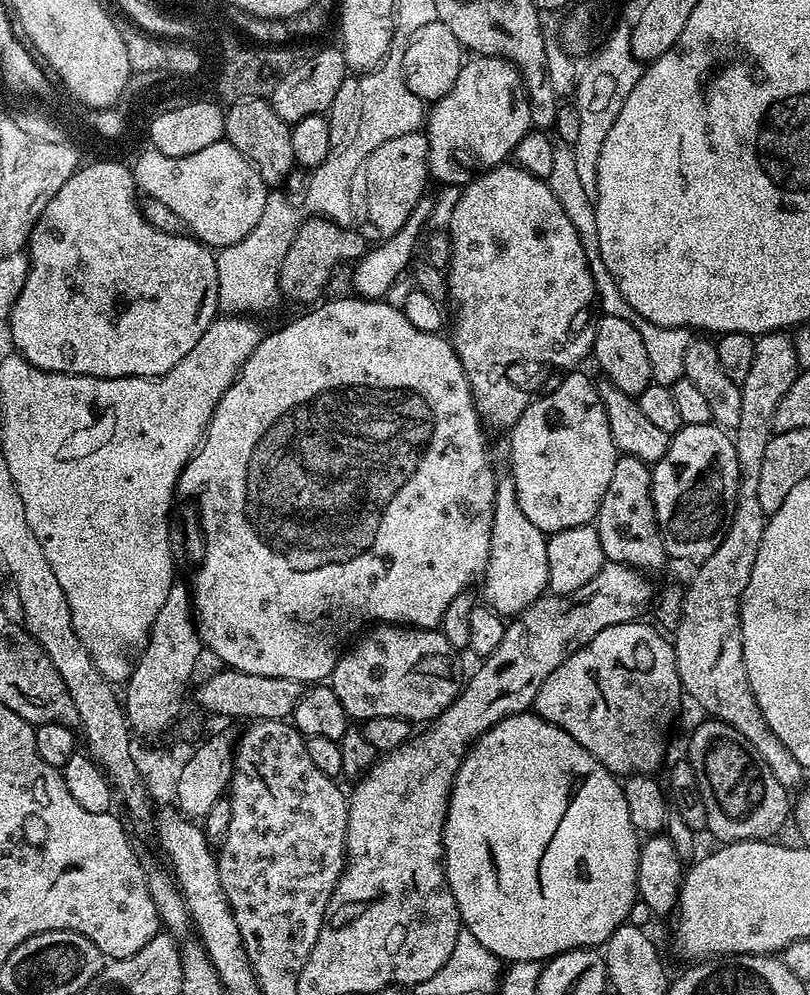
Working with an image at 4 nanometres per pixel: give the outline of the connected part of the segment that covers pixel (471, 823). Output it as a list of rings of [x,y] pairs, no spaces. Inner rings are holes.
[[[526,711],[520,712],[516,716],[507,716],[505,720],[498,721],[492,728],[487,728],[465,754],[464,760],[460,764],[460,768],[456,772],[456,777],[452,783],[452,792],[448,796],[448,813],[444,819],[444,873],[448,879],[450,890],[454,894],[454,902],[460,911],[461,925],[463,925],[467,932],[474,934],[474,938],[478,938],[478,942],[482,942],[482,946],[486,946],[486,950],[493,952],[502,962],[514,960],[547,962],[553,956],[560,955],[564,951],[573,951],[576,948],[595,949],[597,946],[602,946],[608,941],[610,934],[614,934],[614,930],[631,917],[628,915],[631,914],[632,907],[638,904],[636,879],[638,878],[638,858],[640,857],[641,843],[642,840],[636,831],[634,822],[630,822],[630,810],[626,807],[626,794],[624,793],[623,783],[617,779],[614,773],[606,770],[606,766],[602,766],[602,762],[598,762],[598,758],[594,758],[594,754],[590,754],[582,745],[574,742],[574,738],[570,738],[570,734],[566,734],[566,730],[546,722],[541,716],[535,715],[531,711]]]

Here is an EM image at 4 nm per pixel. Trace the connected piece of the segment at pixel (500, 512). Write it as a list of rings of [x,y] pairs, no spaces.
[[[508,484],[508,488],[496,487],[490,554],[480,582],[483,603],[500,615],[516,616],[533,601],[539,600],[548,587],[547,539],[547,535],[526,517],[518,505],[514,484]]]

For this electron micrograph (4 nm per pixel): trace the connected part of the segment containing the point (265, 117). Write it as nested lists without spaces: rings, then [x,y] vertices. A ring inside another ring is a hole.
[[[263,97],[246,99],[227,107],[224,116],[224,138],[255,166],[265,185],[278,188],[295,169],[291,145],[291,125],[280,118],[271,103]]]

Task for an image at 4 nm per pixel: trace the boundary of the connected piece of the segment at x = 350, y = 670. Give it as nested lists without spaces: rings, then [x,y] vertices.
[[[382,624],[365,631],[341,655],[332,671],[330,687],[353,721],[385,716],[431,722],[460,695],[462,684],[456,681],[456,656],[440,630]]]

